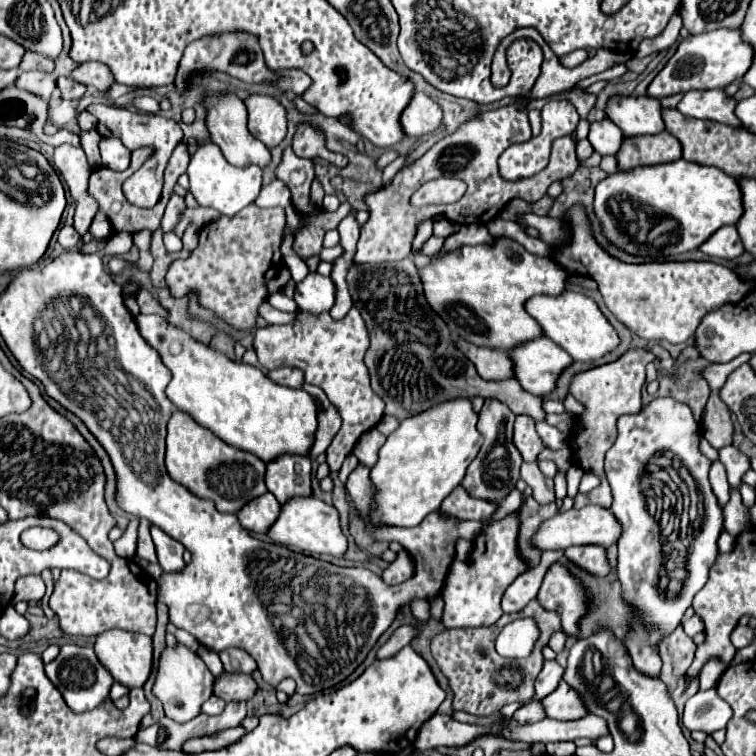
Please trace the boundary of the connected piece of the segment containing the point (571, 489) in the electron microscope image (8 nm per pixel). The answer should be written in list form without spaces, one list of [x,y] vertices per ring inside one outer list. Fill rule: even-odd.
[[[571,465],[566,474],[567,495],[574,498],[578,493],[579,483],[584,471],[577,465]]]

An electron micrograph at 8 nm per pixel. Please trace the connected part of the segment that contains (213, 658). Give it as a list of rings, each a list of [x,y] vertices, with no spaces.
[[[201,645],[201,647],[197,649],[197,653],[199,653],[199,657],[205,661],[205,665],[211,669],[211,673],[213,673],[215,677],[223,673],[223,665],[221,665],[221,659],[219,659],[219,655],[217,655],[213,649],[207,649],[205,645]]]

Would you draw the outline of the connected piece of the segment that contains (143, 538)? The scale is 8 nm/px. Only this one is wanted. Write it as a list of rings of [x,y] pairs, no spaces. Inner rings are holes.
[[[141,519],[141,525],[137,529],[137,551],[135,557],[137,559],[145,559],[149,563],[157,563],[157,555],[155,555],[155,545],[151,541],[151,533],[149,533],[149,521]]]

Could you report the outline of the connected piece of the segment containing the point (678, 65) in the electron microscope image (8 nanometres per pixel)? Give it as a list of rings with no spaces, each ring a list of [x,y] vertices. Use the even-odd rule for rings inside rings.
[[[741,27],[739,29],[717,29],[711,33],[701,33],[701,35],[689,35],[681,39],[675,55],[651,81],[647,95],[661,99],[661,97],[675,95],[675,93],[687,93],[691,89],[725,87],[733,81],[743,79],[743,75],[751,67],[753,57],[755,57],[755,49],[751,49],[751,45],[743,41]]]

